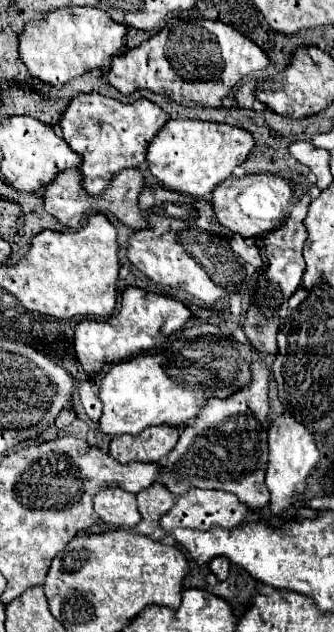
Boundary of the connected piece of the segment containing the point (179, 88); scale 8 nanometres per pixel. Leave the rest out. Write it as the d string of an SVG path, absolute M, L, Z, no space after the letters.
M171 18L151 40L117 56L109 70L109 84L121 94L151 90L173 98L181 106L191 102L203 108L221 108L233 86L249 72L269 66L269 56L235 28L213 20Z

